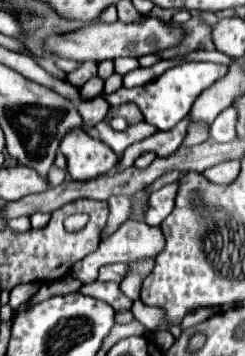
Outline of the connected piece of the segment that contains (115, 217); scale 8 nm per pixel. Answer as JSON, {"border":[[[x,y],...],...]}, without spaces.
{"border":[[[113,196],[109,198],[109,220],[105,228],[101,230],[101,238],[109,236],[113,230],[117,230],[131,214],[131,202],[127,196]]]}

